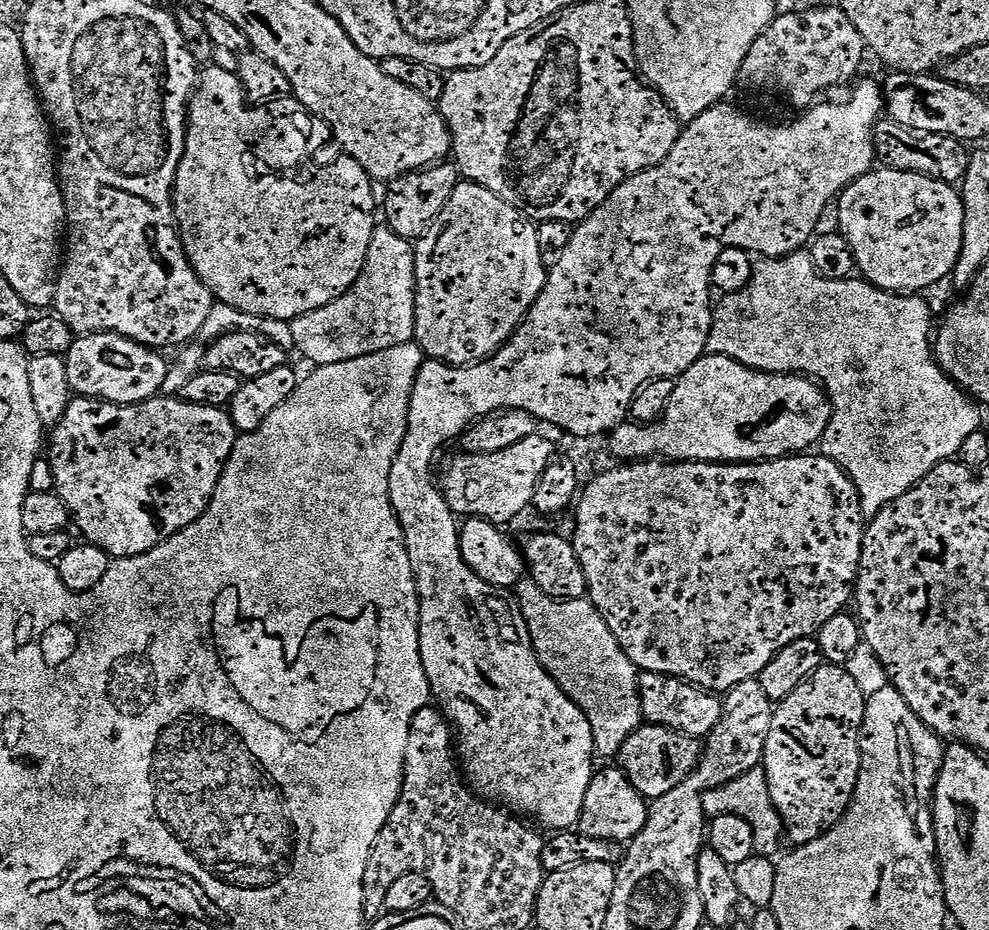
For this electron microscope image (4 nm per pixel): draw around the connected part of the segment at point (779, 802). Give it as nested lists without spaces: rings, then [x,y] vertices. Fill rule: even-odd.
[[[825,662],[820,665],[819,670],[810,674],[810,678],[806,678],[806,682],[802,682],[802,686],[798,686],[798,690],[794,690],[794,694],[790,694],[785,700],[779,701],[778,707],[773,711],[772,725],[766,738],[762,765],[768,776],[770,798],[773,799],[777,811],[780,812],[787,839],[789,841],[792,839],[793,845],[809,844],[817,840],[818,837],[831,830],[835,824],[839,824],[844,818],[844,813],[852,805],[852,797],[855,796],[856,787],[860,781],[860,731],[864,725],[865,703],[866,697],[862,694],[862,690],[858,690],[858,682],[854,682],[854,678],[850,678],[847,667],[840,665],[839,668],[836,664]]]

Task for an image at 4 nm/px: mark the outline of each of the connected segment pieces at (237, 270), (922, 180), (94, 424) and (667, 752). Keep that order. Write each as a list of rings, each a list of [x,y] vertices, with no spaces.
[[[208,68],[199,73],[198,83],[196,91],[193,92],[191,101],[188,106],[188,137],[184,143],[184,157],[182,162],[178,166],[178,174],[176,175],[176,186],[172,190],[172,206],[176,210],[176,226],[180,229],[180,240],[184,243],[184,249],[188,255],[188,261],[192,263],[192,268],[198,274],[198,278],[203,284],[205,284],[209,290],[212,291],[213,297],[217,301],[220,300],[228,308],[237,308],[240,312],[245,312],[248,316],[269,316],[272,320],[285,320],[285,322],[291,322],[298,319],[302,314],[310,314],[314,310],[318,310],[322,306],[326,306],[330,302],[334,302],[344,292],[350,290],[350,286],[354,286],[354,282],[362,274],[364,264],[368,260],[368,251],[370,250],[370,242],[372,241],[372,233],[378,226],[378,196],[372,193],[372,187],[374,187],[374,181],[368,172],[362,165],[354,159],[353,156],[344,154],[341,155],[341,160],[333,162],[329,168],[320,168],[317,172],[311,172],[304,163],[307,162],[308,156],[312,156],[320,147],[323,146],[324,140],[318,133],[312,132],[312,128],[308,123],[313,123],[314,117],[311,112],[305,112],[300,107],[295,98],[289,98],[286,100],[269,100],[263,106],[253,106],[248,97],[244,95],[244,83],[240,81],[239,75],[235,71],[227,72],[224,68]]]
[[[873,167],[838,197],[840,235],[850,242],[859,275],[887,292],[920,294],[956,271],[964,241],[964,197],[945,180]]]
[[[167,395],[153,396],[151,400],[141,404],[106,404],[102,400],[89,400],[76,398],[71,401],[61,424],[56,425],[52,436],[52,467],[51,479],[60,476],[60,482],[54,486],[54,492],[60,496],[62,502],[68,508],[68,512],[74,524],[80,527],[80,532],[85,541],[108,553],[112,558],[137,556],[154,550],[162,542],[166,542],[174,534],[178,534],[186,526],[190,526],[210,506],[214,490],[224,473],[226,462],[236,445],[237,431],[232,425],[232,417],[223,408],[211,408],[210,406],[198,406],[187,404],[186,401],[173,398],[167,400]]]
[[[644,722],[630,733],[626,742],[622,742],[618,753],[618,767],[632,783],[634,790],[641,792],[645,800],[651,802],[686,782],[686,778],[696,771],[701,751],[702,744],[697,737]]]

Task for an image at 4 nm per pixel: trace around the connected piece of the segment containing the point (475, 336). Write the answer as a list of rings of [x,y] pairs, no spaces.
[[[461,182],[457,184],[454,194],[446,202],[446,206],[438,214],[438,218],[429,226],[427,232],[415,241],[416,253],[416,338],[425,357],[430,360],[440,360],[444,364],[467,366],[481,360],[487,360],[500,349],[516,332],[516,328],[524,321],[524,316],[534,306],[534,302],[542,294],[544,283],[548,280],[546,264],[544,268],[544,252],[540,249],[540,236],[536,233],[537,225],[529,220],[523,212],[519,212],[510,202],[498,198],[490,190],[480,184]]]

